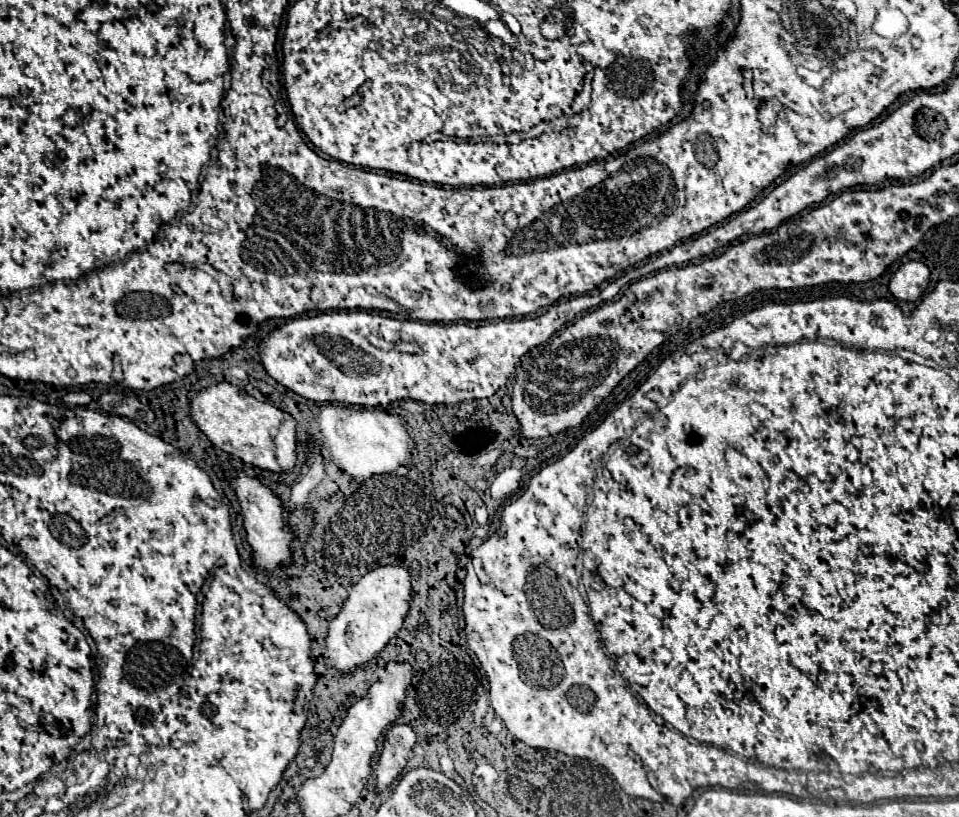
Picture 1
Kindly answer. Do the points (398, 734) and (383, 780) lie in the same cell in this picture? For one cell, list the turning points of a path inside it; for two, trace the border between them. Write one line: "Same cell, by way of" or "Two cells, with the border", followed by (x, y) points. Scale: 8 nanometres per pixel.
Same cell, by way of (384, 774)

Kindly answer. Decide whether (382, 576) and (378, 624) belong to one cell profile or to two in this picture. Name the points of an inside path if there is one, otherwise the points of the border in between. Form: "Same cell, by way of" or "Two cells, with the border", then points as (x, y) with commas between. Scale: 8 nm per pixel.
Same cell, by way of (380, 600)

